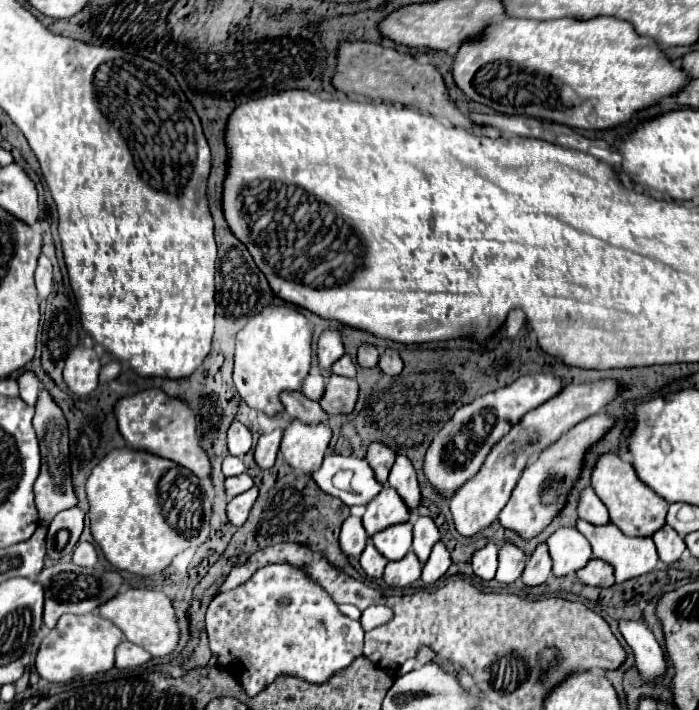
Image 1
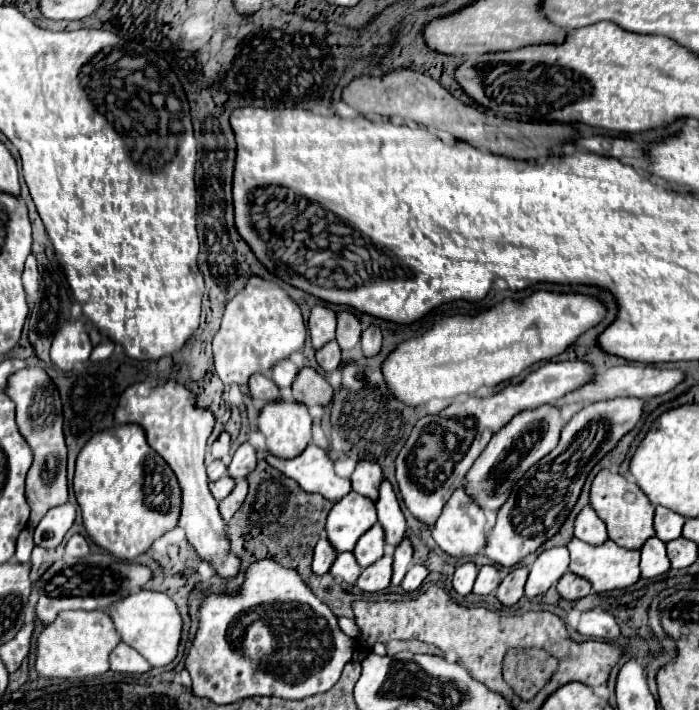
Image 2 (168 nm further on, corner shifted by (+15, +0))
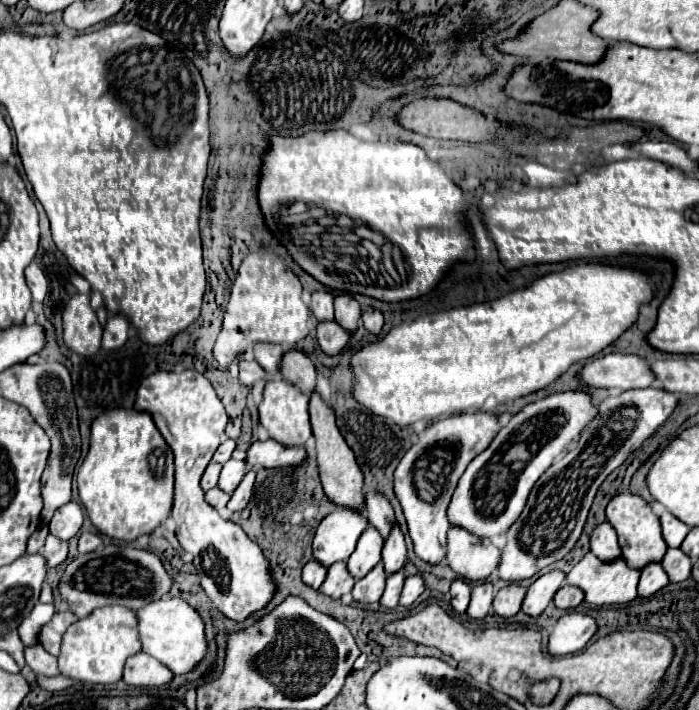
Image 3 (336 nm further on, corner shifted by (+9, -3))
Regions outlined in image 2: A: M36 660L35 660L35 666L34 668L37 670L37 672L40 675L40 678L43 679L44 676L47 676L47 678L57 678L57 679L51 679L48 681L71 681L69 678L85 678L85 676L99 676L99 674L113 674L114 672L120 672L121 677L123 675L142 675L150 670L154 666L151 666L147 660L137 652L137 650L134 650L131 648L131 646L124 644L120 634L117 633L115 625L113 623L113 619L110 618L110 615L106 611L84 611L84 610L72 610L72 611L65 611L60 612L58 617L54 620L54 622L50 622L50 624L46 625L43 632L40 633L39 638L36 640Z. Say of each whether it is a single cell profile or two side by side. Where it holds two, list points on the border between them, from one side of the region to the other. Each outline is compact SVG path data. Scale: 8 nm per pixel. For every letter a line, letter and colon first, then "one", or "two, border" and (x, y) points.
A: two, border (121, 640), (110, 652), (110, 671)

